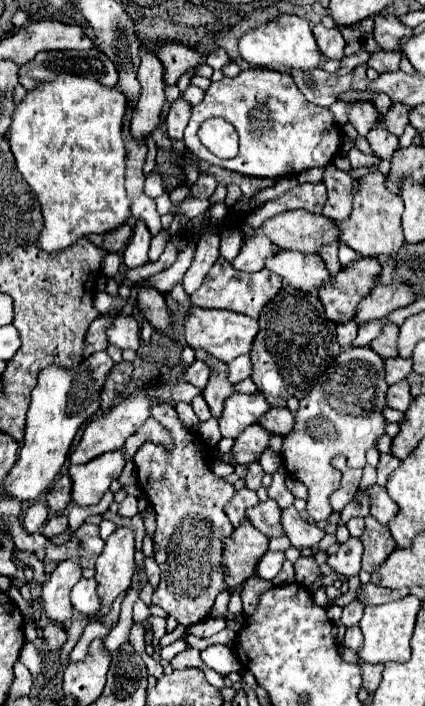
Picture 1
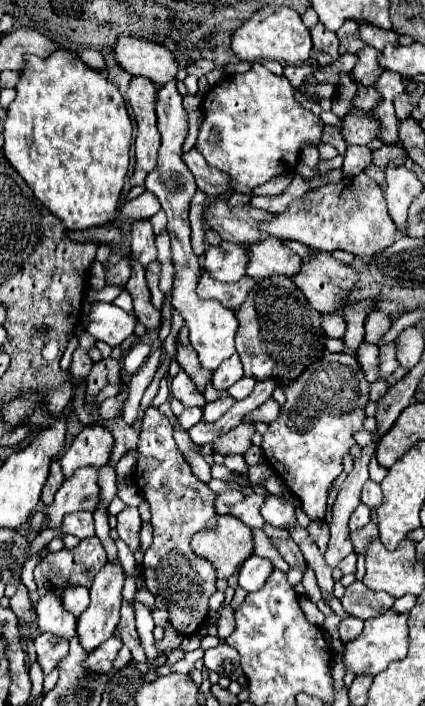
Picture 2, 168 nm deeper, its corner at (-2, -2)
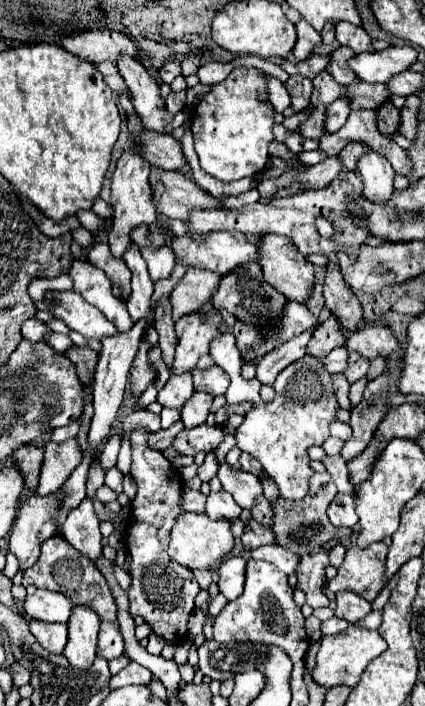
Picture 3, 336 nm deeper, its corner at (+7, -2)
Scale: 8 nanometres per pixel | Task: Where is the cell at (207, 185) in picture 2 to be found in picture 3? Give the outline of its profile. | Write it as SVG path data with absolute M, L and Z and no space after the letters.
M144 130L144 134L140 134L140 142L142 154L152 166L178 172L186 168L188 162L182 152L182 144L170 134L148 134L148 130Z

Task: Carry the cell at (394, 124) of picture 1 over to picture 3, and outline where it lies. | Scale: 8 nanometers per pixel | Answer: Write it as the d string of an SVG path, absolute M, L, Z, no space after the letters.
M308 106L312 110L312 116L300 126L300 132L304 138L320 140L326 134L326 108L324 106Z

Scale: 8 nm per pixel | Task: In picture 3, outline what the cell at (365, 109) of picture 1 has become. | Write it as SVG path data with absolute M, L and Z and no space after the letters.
M322 70L314 80L314 92L312 92L312 104L324 104L330 106L336 98L340 98L344 94L344 88L328 74L328 70Z

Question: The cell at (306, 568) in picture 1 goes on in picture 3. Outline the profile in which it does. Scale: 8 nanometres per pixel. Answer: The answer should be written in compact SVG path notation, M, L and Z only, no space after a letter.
M250 520L246 524L244 534L242 534L242 544L246 550L254 550L254 548L264 546L264 544L276 544L276 536L270 528L260 526L256 520Z

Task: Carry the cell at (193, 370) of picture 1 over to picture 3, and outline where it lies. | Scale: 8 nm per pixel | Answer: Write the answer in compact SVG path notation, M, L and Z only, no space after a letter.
M184 372L184 374L172 374L166 384L162 386L162 390L158 392L158 402L164 408L178 408L182 404L186 404L194 394L194 386L192 386L192 374Z

